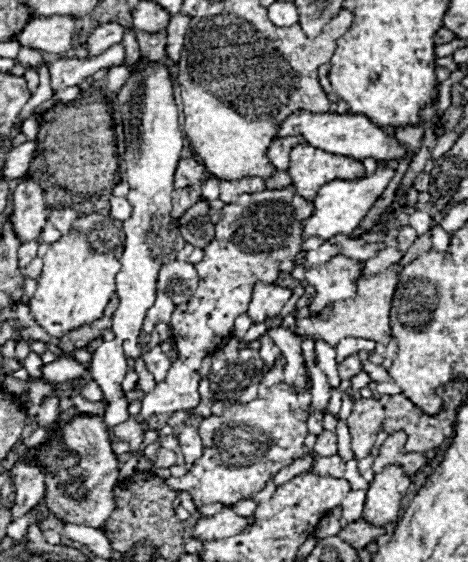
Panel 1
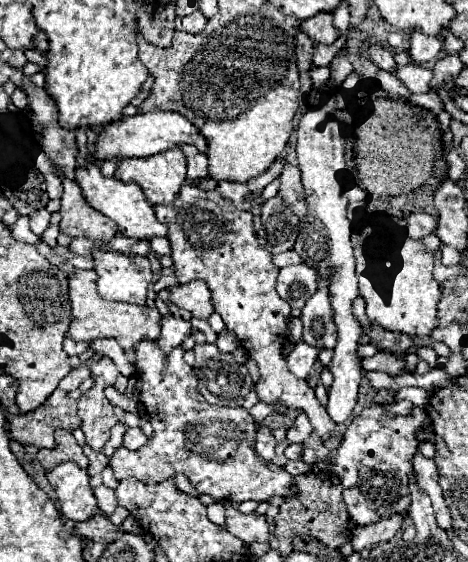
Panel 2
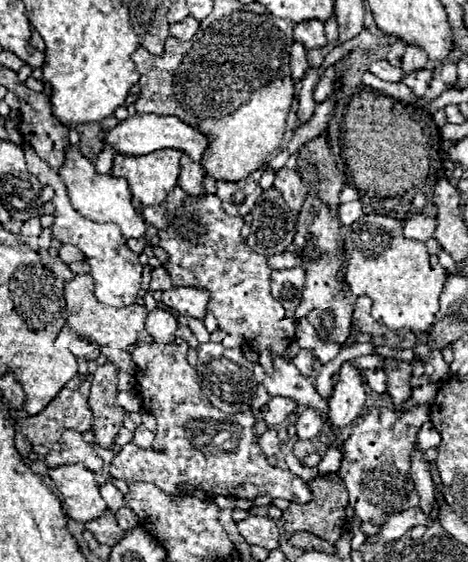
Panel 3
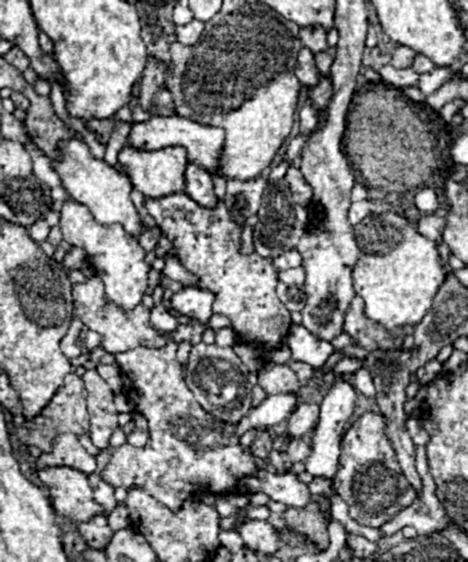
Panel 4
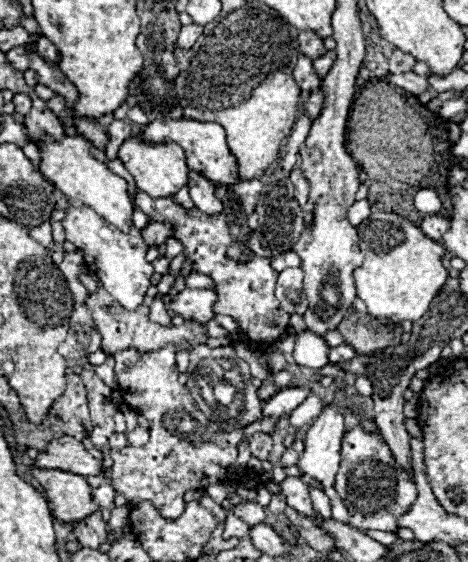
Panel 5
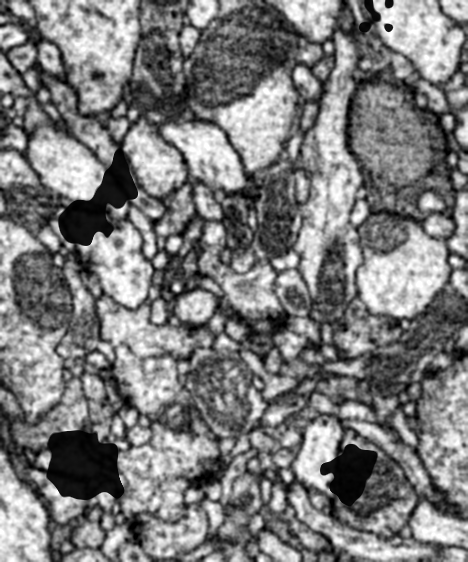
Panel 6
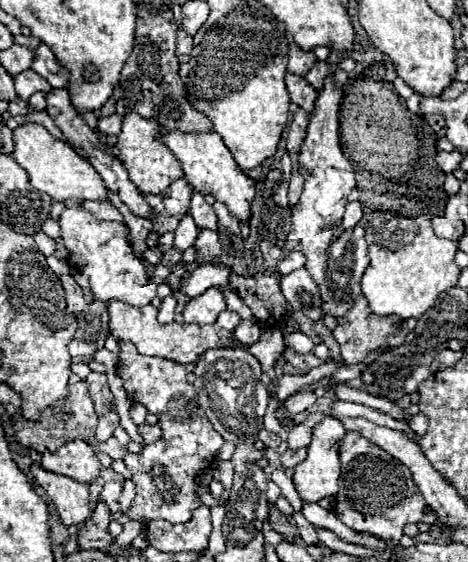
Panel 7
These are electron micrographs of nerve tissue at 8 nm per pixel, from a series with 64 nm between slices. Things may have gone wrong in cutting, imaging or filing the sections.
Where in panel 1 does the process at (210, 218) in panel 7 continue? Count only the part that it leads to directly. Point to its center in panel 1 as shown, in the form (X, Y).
(278, 152)

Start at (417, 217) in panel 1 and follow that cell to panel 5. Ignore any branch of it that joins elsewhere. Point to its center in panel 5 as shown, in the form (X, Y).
(43, 234)

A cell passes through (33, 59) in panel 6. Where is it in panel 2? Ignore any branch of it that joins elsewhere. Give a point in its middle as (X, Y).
(15, 58)

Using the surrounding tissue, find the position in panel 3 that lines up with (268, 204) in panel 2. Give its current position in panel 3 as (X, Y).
(261, 205)

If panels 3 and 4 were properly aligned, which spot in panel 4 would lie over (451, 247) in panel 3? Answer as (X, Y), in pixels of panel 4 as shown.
(458, 246)

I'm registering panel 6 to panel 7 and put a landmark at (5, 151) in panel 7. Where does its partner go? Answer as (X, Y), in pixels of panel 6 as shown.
(13, 150)

